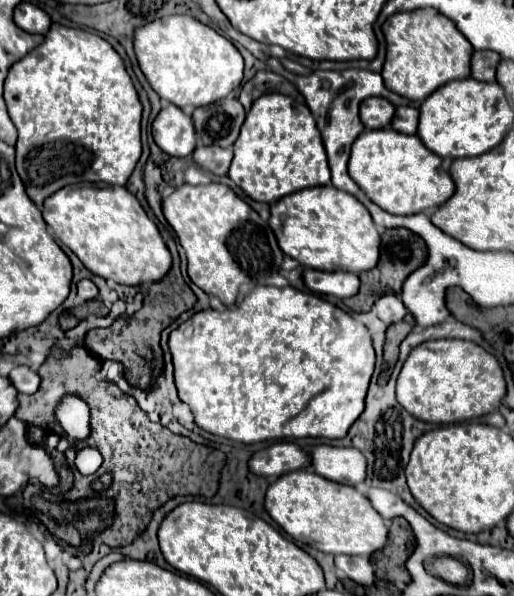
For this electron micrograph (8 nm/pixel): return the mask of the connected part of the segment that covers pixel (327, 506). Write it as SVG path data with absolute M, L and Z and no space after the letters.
M304 469L288 473L270 485L264 507L292 539L330 555L372 555L388 539L388 527L366 495Z

